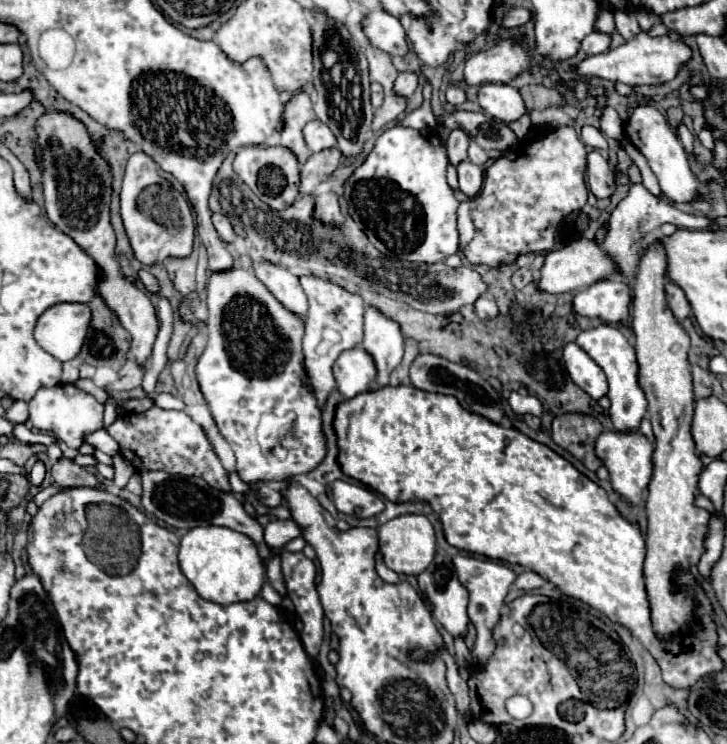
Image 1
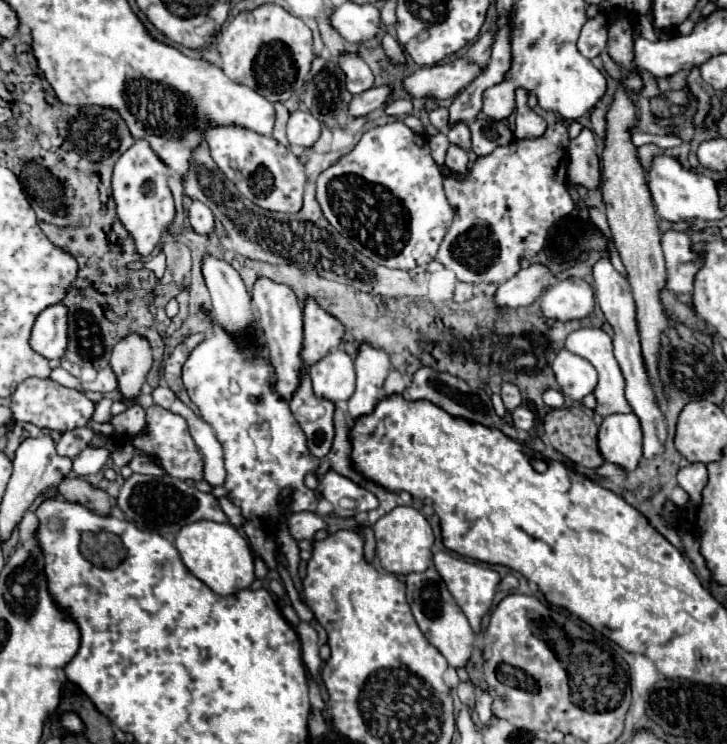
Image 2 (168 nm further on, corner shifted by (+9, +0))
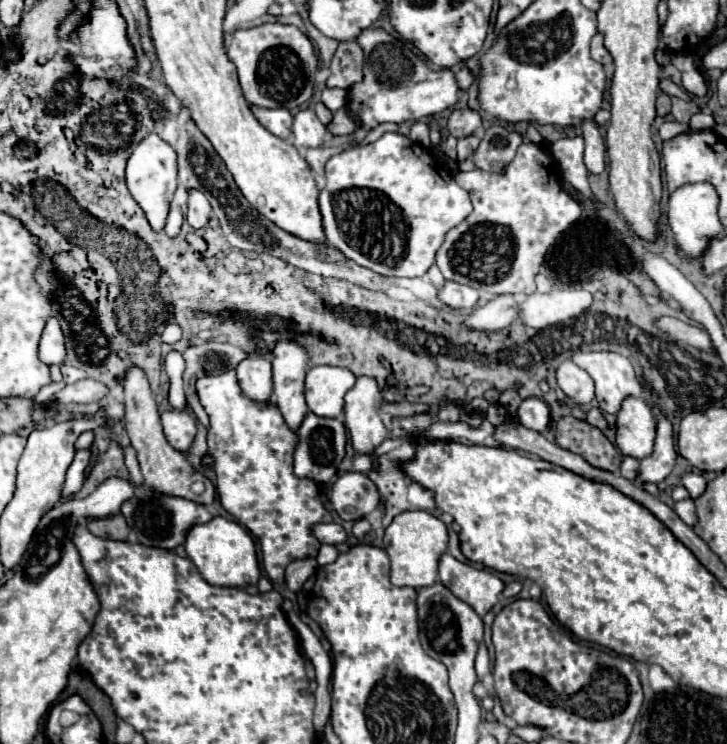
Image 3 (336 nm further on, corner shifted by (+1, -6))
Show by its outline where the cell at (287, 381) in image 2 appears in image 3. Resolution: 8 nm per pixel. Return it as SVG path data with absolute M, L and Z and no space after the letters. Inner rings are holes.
M276 340L272 350L274 392L272 402L280 408L286 424L298 430L308 408L304 398L304 382L310 366L310 350L298 340Z

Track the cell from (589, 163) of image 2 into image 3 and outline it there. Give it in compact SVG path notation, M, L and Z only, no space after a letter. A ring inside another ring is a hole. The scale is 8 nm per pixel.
M586 120L582 124L582 128L584 128L584 142L586 142L584 164L586 164L590 174L602 174L604 168L606 168L606 162L604 162L606 146L604 146L604 140L602 140L600 132L596 130L598 124L594 120Z

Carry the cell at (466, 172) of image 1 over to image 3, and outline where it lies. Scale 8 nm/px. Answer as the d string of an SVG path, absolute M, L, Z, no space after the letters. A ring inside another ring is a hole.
M480 134L460 138L458 140L458 162L464 162L466 158L470 158L474 154L474 148L478 148L478 142L480 142Z

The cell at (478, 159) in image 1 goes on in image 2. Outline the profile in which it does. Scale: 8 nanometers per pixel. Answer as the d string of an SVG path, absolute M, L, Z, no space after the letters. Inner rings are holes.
M456 122L456 124L452 124L450 128L448 128L448 132L446 132L446 136L448 136L448 140L452 142L452 144L458 144L458 146L462 146L462 148L470 148L470 130L468 130L468 124L466 122Z

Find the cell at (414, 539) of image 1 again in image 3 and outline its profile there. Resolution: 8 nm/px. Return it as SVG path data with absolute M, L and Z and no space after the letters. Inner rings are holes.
M424 510L398 514L384 534L384 550L390 556L392 584L412 588L424 588L434 584L438 578L438 560L446 552L446 546L448 546L448 532L442 520Z

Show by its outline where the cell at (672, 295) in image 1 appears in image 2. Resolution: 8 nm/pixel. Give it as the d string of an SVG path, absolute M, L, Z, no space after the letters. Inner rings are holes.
M668 230L662 236L662 250L668 268L668 290L676 294L690 294L694 288L694 278L704 264L702 256L692 250L688 234Z

